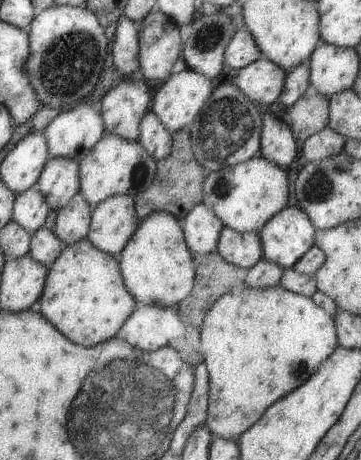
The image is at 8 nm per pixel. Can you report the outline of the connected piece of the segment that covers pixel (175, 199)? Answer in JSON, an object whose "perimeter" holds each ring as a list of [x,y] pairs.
{"perimeter":[[[183,129],[173,131],[170,135],[171,152],[156,162],[156,175],[151,186],[134,197],[135,214],[139,221],[155,211],[168,212],[181,221],[192,206],[202,202],[202,184],[206,173],[192,155],[190,136]]]}

